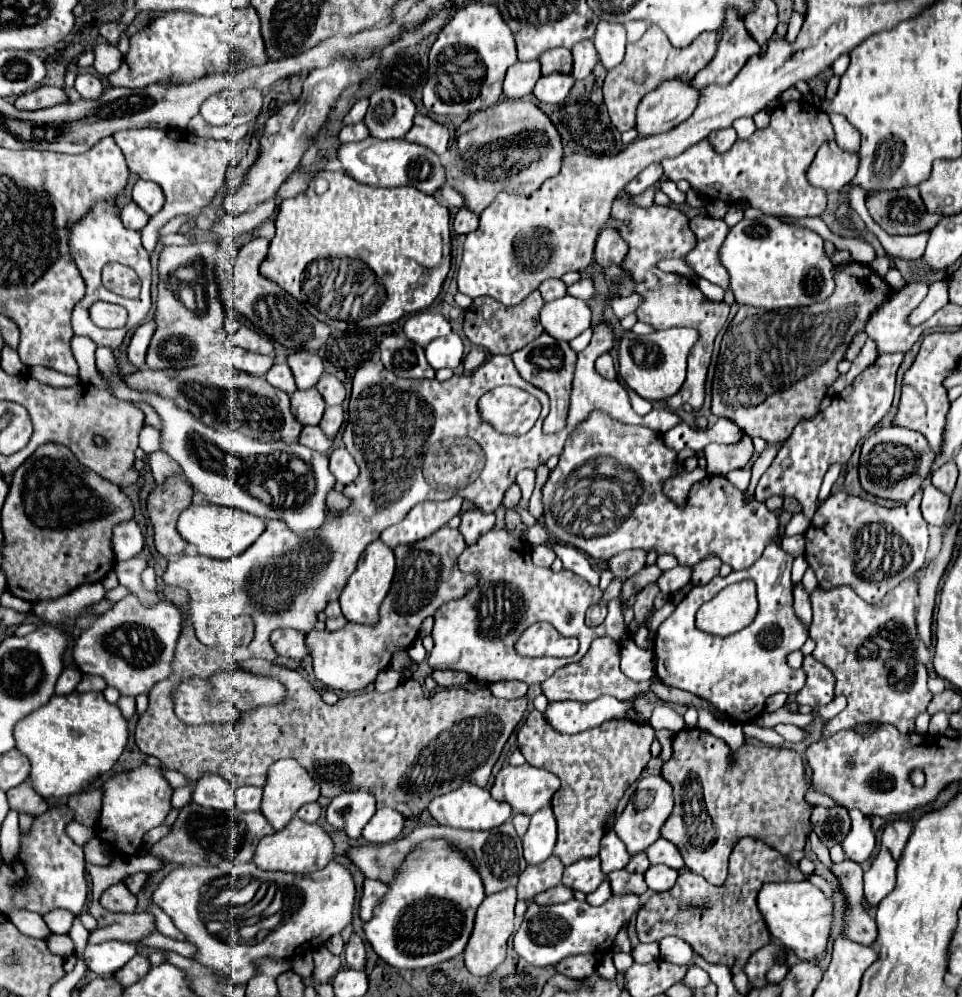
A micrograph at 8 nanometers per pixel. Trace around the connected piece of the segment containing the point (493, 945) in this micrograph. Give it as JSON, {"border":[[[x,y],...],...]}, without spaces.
{"border":[[[508,887],[500,893],[486,895],[478,907],[474,931],[464,949],[464,963],[472,975],[486,977],[506,959],[506,941],[514,933],[514,905],[516,905],[516,887]]]}

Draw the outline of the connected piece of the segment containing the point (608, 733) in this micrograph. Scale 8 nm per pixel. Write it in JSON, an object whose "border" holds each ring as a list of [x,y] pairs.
{"border":[[[530,711],[518,731],[518,749],[530,765],[554,773],[562,783],[552,799],[552,809],[558,821],[558,843],[554,855],[558,855],[564,865],[598,855],[606,823],[626,789],[646,767],[654,739],[656,731],[650,725],[638,725],[630,719],[604,723],[602,727],[576,735],[564,735],[556,731],[540,711]]]}

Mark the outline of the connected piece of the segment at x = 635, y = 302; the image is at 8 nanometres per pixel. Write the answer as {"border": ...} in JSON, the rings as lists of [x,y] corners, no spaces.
{"border":[[[632,293],[632,295],[628,295],[628,297],[618,297],[618,299],[612,303],[612,309],[614,309],[614,315],[616,315],[618,319],[622,319],[622,317],[634,313],[642,303],[644,303],[644,297],[638,295],[638,293]]]}

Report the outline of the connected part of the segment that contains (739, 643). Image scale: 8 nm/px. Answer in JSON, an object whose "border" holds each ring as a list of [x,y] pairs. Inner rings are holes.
{"border":[[[770,543],[762,557],[744,571],[732,571],[728,577],[716,575],[706,585],[696,585],[676,611],[660,623],[654,639],[656,673],[668,687],[690,691],[710,701],[728,719],[748,723],[764,711],[766,699],[774,693],[796,693],[806,683],[804,669],[792,669],[786,663],[788,653],[802,649],[809,638],[798,615],[792,609],[792,555],[784,553],[780,545]],[[752,579],[756,583],[758,615],[742,631],[728,637],[714,637],[696,627],[694,615],[704,601],[710,601],[720,589],[732,583]]]}

